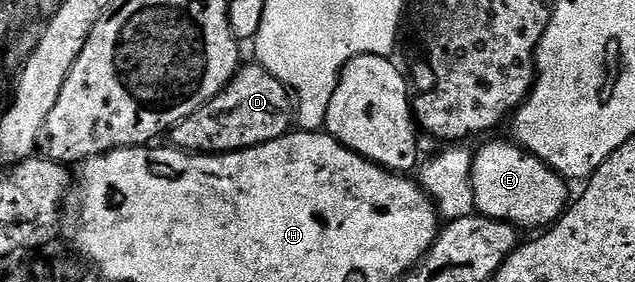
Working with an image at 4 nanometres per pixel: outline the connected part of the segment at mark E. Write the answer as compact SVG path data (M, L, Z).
M489 142L476 149L472 162L472 194L474 209L493 220L504 220L514 227L545 228L560 219L568 207L568 183L553 168L520 145Z

